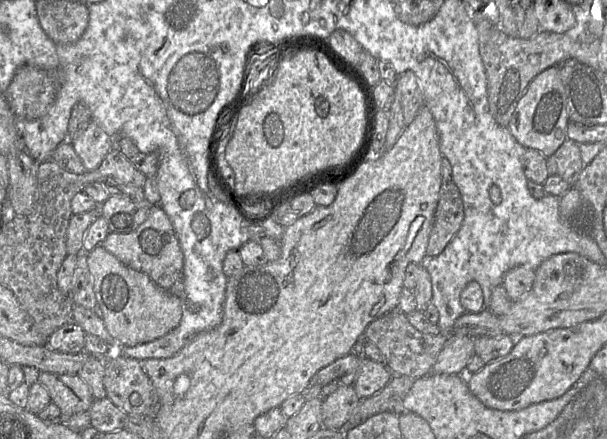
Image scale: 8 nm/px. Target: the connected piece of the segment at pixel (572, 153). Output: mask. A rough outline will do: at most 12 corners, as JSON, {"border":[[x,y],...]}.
{"border":[[566,139],[547,158],[548,177],[575,186],[584,168],[580,144]]}

